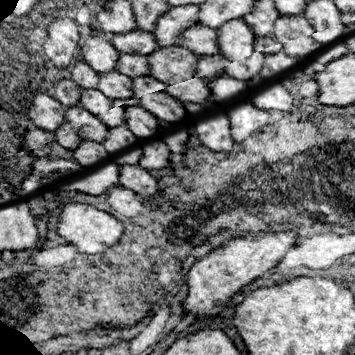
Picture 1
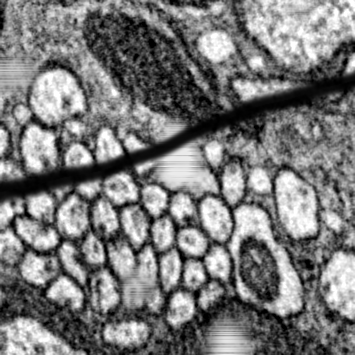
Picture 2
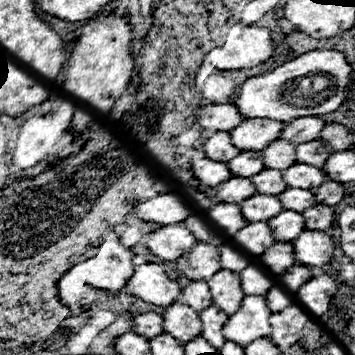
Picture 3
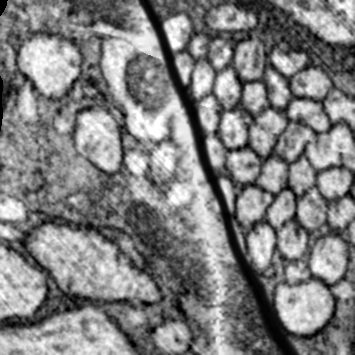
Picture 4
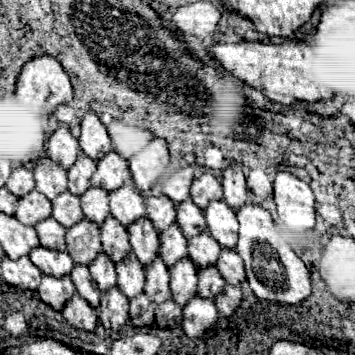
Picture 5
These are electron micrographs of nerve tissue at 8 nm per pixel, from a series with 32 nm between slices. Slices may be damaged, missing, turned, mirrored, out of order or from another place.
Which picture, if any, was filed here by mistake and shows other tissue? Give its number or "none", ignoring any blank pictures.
none

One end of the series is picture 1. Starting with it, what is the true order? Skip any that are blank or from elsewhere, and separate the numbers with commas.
1, 3, 5, 2, 4

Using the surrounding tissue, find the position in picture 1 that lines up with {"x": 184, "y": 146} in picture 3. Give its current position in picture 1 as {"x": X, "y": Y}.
{"x": 183, "y": 176}

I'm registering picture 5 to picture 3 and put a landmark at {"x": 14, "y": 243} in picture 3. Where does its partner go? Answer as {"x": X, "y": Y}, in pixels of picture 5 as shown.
{"x": 86, "y": 15}

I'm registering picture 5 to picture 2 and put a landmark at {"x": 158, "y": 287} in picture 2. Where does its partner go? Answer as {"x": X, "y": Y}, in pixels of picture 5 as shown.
{"x": 171, "y": 295}

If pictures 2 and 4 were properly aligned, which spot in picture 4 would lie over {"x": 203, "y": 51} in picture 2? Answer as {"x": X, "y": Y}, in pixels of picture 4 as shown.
{"x": 191, "y": 332}

